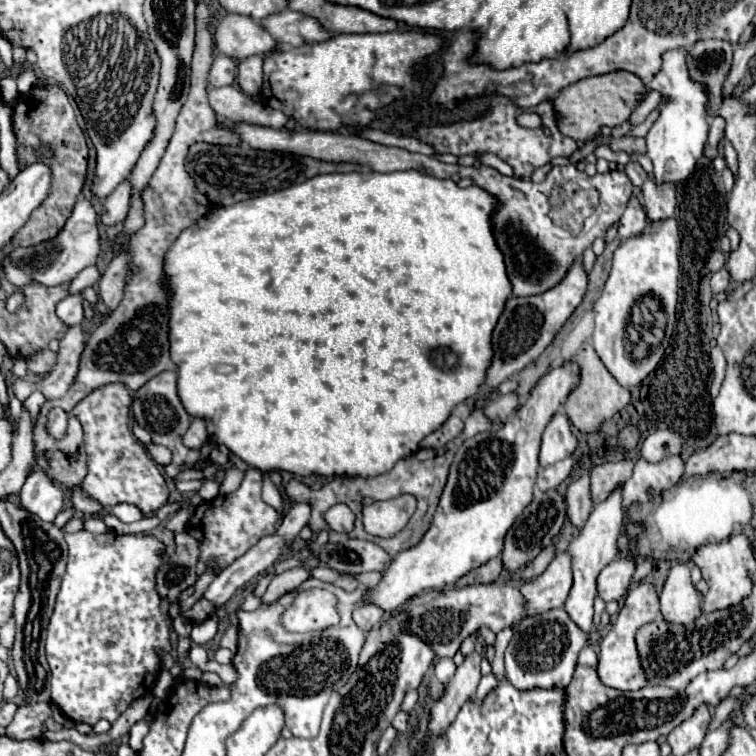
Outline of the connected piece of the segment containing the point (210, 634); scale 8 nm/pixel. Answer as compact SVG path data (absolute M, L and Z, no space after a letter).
M202 622L202 624L194 624L192 626L192 642L204 646L206 642L210 642L218 632L218 622Z

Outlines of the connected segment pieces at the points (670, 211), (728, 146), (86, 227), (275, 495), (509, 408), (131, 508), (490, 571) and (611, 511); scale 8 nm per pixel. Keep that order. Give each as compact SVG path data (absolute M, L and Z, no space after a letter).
M648 178L642 186L642 206L646 208L646 214L650 220L662 220L674 216L677 204L676 190L672 182L656 184L652 178Z
M724 140L723 142L723 151L727 167L732 171L733 176L736 180L738 171L738 160L736 151L734 150L732 144L727 140Z
M82 198L76 202L70 218L66 220L64 228L58 236L44 240L36 246L28 248L14 248L8 256L2 258L2 272L6 280L16 286L18 290L28 284L42 284L42 286L60 286L72 282L86 266L96 264L100 252L100 238L98 238L98 222L92 204Z
M264 474L264 492L262 492L262 498L264 500L268 500L268 504L270 506L274 506L276 510L278 510L278 514L286 514L286 500L284 500L284 494L272 484L272 480L270 480L270 476L268 474Z
M510 392L510 394L504 394L496 400L492 400L486 408L484 408L484 414L492 420L492 422L504 422L518 406L518 394L516 392Z
M116 504L112 508L112 514L122 522L136 522L142 518L142 512L134 504Z
M492 558L490 562L470 570L466 576L462 576L456 586L470 586L474 582L480 582L480 584L490 584L498 578L498 574L502 572L502 560L500 558Z
M616 486L614 492L604 502L594 506L594 510L590 512L590 516L588 516L586 524L582 526L582 530L568 544L566 552L572 558L574 584L572 584L570 594L568 594L566 602L564 602L564 610L572 618L572 622L584 632L588 632L592 628L592 614L594 614L592 604L594 604L594 598L596 598L596 576L606 564L610 564L616 558L616 554L618 554L616 540L618 540L622 524L624 524L622 486Z

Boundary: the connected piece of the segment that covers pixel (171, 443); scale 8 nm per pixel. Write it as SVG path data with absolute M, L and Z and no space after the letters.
M162 372L158 376L154 376L152 380L148 380L136 394L134 394L134 404L132 404L132 414L136 418L136 424L142 426L144 430L150 432L152 442L166 446L172 452L172 464L166 466L166 474L170 478L174 478L180 470L184 470L184 466L192 466L200 452L190 450L182 444L182 436L190 426L190 416L184 410L178 394L176 394L176 372Z

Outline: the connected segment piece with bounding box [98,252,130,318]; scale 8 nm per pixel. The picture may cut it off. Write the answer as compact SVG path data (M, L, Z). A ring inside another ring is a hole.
M122 252L122 254L114 256L114 260L108 264L106 272L100 276L98 296L108 306L108 312L104 314L104 318L110 316L116 310L118 302L122 300L126 278L128 278L128 264L130 264L130 254Z

